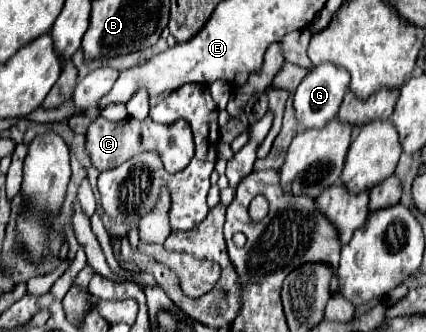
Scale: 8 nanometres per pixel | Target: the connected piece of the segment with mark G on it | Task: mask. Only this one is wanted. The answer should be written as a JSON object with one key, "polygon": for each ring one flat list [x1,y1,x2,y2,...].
{"polygon":[[322,63,318,67,312,67,310,73,302,79,298,89,294,91,294,113,296,113,298,125,304,129,326,127,326,123,330,123,338,113,342,97,348,91,348,81,350,81,350,73,332,63]]}

